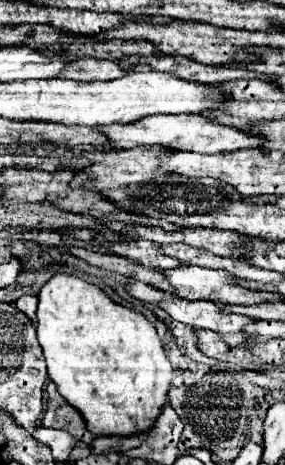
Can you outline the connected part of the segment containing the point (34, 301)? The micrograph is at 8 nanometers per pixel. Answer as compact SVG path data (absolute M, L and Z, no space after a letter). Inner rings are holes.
M22 296L18 302L16 302L16 308L20 312L24 312L34 324L36 324L36 306L38 306L38 298L36 296Z

